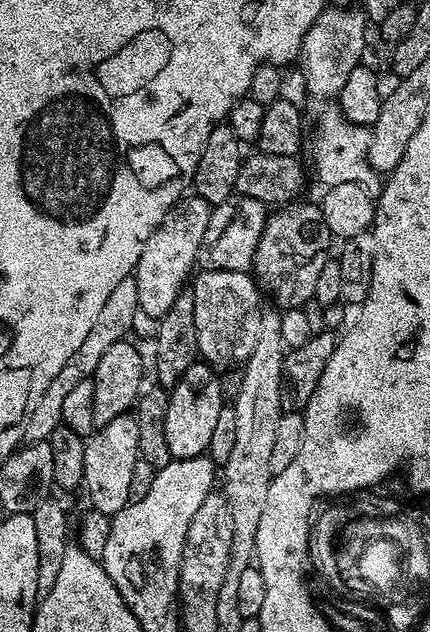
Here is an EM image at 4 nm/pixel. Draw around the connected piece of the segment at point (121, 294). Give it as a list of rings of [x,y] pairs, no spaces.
[[[132,278],[120,282],[120,286],[116,286],[116,290],[112,290],[112,295],[108,298],[108,302],[104,302],[104,307],[100,310],[92,330],[88,330],[88,335],[85,336],[84,342],[80,342],[80,350],[76,350],[76,354],[72,354],[72,358],[68,358],[64,370],[60,370],[60,374],[56,374],[56,378],[52,378],[51,384],[48,385],[48,390],[44,390],[44,398],[40,398],[40,403],[36,406],[32,418],[28,418],[25,434],[27,441],[50,439],[52,430],[56,430],[56,426],[62,423],[64,397],[80,382],[93,377],[96,366],[100,366],[100,358],[104,358],[108,346],[112,346],[117,340],[127,339],[128,333],[126,331],[133,326],[134,319],[139,319],[139,316],[140,309],[138,306],[138,295],[136,294],[136,282]]]

